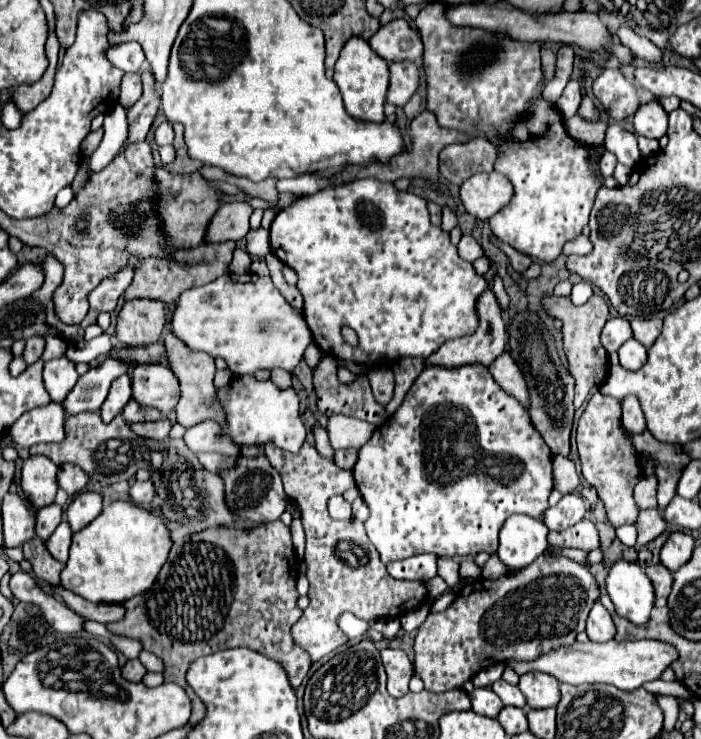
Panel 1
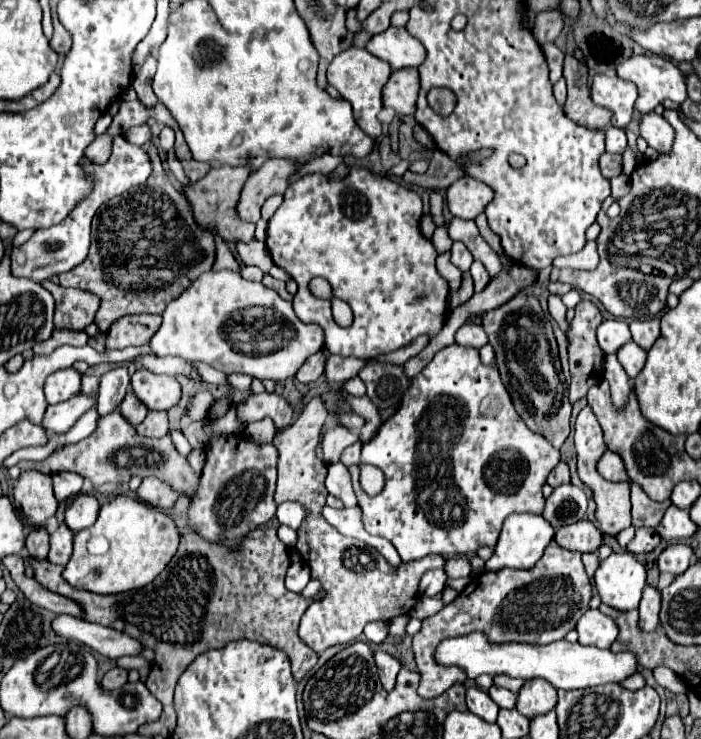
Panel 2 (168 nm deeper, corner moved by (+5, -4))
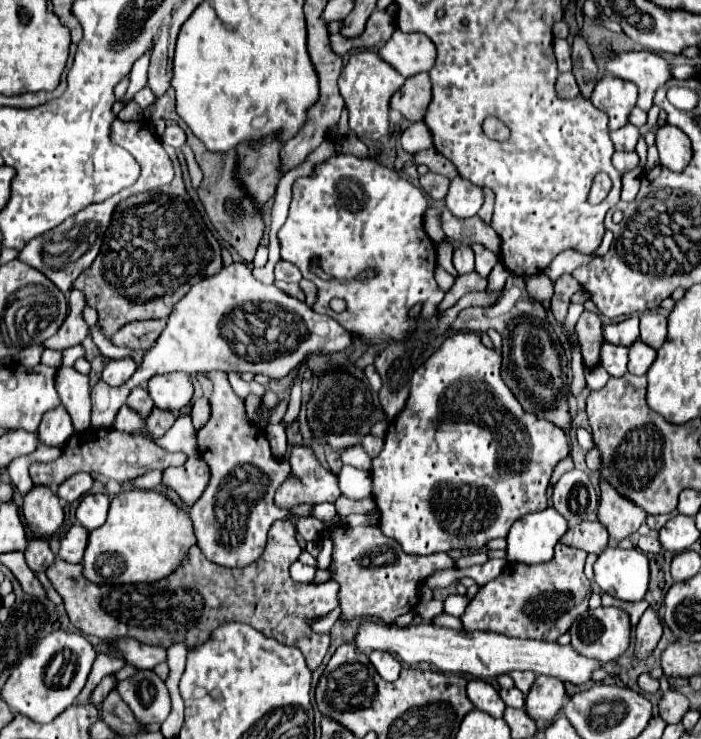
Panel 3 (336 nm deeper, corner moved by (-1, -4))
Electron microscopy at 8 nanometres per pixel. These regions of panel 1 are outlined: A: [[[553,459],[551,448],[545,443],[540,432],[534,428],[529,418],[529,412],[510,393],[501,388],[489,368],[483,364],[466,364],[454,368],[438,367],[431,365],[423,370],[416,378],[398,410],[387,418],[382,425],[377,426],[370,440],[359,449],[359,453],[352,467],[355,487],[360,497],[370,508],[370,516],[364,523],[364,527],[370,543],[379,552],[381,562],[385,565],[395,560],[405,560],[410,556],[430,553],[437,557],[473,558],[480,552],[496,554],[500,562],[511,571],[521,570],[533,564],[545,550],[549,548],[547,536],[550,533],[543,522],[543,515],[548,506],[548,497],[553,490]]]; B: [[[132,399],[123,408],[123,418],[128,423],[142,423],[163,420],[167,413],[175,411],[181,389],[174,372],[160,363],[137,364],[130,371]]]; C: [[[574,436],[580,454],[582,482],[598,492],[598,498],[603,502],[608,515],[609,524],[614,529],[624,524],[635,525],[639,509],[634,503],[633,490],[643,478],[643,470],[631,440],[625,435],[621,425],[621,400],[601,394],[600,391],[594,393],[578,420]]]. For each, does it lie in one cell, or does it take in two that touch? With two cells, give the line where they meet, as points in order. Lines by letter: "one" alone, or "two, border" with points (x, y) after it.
A: two, border (541, 518), (523, 513), (513, 513), (510, 515), (501, 525), (495, 552)
B: two, border (132, 399), (135, 399), (141, 405), (155, 407), (165, 415)
C: one

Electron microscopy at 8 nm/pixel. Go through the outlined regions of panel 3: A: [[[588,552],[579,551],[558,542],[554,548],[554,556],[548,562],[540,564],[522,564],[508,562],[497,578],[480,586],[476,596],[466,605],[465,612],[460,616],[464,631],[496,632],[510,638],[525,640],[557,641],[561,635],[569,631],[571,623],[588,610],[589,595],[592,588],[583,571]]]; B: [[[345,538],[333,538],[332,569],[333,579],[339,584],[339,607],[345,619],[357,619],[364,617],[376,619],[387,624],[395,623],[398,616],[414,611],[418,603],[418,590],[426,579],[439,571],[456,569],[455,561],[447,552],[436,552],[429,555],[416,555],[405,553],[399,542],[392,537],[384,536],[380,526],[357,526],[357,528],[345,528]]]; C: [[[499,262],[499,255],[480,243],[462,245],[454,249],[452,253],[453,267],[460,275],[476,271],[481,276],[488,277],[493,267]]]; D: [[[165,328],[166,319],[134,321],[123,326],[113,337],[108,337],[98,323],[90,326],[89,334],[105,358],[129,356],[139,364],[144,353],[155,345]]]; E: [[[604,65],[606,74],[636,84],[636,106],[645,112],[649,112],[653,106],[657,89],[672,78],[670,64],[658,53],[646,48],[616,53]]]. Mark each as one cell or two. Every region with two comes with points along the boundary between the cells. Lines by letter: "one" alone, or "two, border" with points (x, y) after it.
A: one
B: one
C: two, border (468, 244), (473, 253), (476, 270)
D: two, border (110, 337), (110, 340), (115, 345), (127, 347), (131, 350), (140, 350), (143, 353)
E: one

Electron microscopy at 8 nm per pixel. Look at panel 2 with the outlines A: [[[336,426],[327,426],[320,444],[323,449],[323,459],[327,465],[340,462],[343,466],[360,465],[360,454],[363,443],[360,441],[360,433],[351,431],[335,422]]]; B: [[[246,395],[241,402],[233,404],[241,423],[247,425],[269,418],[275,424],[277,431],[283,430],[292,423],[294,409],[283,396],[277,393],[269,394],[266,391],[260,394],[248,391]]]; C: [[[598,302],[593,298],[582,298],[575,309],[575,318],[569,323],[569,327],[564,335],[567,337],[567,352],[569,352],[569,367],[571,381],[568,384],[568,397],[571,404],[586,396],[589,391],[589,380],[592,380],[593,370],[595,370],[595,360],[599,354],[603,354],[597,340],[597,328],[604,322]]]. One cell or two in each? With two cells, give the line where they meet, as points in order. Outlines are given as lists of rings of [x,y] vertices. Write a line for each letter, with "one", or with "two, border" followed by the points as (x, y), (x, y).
A: two, border (360, 442), (351, 443), (340, 454), (339, 461)
B: one
C: one

